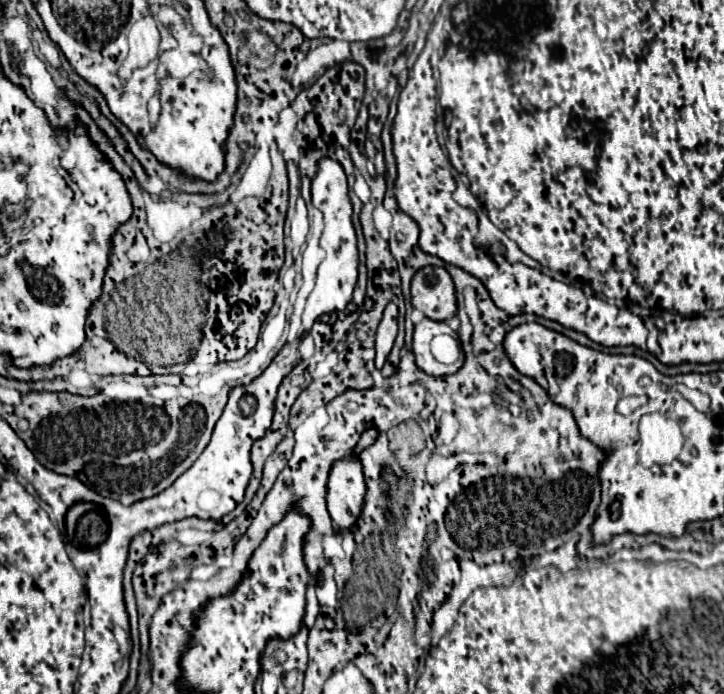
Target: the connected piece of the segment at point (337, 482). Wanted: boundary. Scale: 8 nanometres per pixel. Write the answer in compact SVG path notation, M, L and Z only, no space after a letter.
M357 458L339 460L331 468L327 482L327 506L333 522L341 530L355 530L365 506L365 478Z

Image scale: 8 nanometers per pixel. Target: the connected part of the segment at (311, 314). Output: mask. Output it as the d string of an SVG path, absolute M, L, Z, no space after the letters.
M335 160L319 162L319 172L311 184L311 196L313 196L313 206L323 212L323 222L325 222L321 244L319 244L325 250L325 258L319 264L317 284L313 292L309 294L303 316L301 316L303 322L311 322L313 326L313 322L321 314L343 310L351 302L351 294L357 284L357 238L355 238L355 228L351 222L353 204L347 194L347 176L339 162Z

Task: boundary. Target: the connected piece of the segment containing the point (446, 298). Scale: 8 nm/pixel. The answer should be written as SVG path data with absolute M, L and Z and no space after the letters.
M425 266L411 280L413 308L431 320L447 322L457 314L455 284L445 268Z

